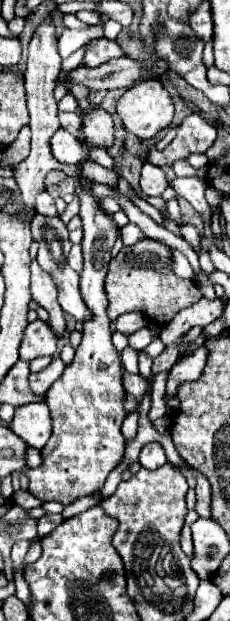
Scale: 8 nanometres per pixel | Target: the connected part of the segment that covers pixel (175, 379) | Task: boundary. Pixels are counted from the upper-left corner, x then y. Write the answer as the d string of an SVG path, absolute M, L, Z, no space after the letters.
M199 346L191 356L179 358L173 368L169 370L169 378L167 378L167 398L175 398L175 392L181 384L185 382L193 382L201 376L203 366L207 360L207 348Z

